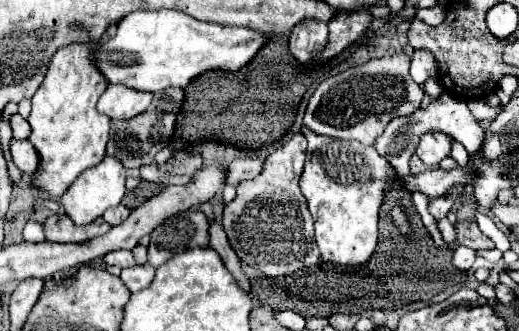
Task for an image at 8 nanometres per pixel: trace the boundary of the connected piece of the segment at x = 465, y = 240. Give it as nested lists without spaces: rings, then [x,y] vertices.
[[[460,220],[456,224],[456,240],[452,248],[458,248],[458,246],[468,246],[474,250],[488,250],[488,248],[494,248],[494,242],[482,234],[476,220]]]

